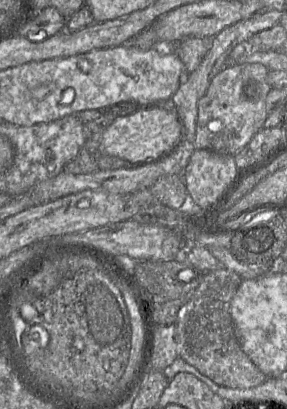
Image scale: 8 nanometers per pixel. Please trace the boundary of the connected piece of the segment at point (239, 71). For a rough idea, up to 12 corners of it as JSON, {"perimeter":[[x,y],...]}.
{"perimeter":[[226,65],[198,101],[195,148],[235,155],[268,116],[269,70]]}

